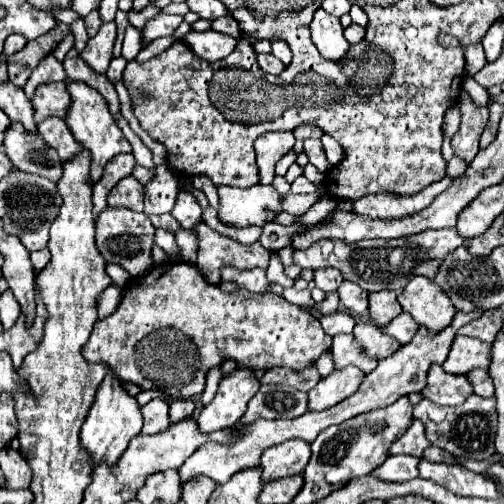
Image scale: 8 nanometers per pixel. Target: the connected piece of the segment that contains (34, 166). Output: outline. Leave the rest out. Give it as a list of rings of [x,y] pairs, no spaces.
[[[17,122],[7,130],[3,148],[13,166],[23,172],[43,176],[51,182],[57,182],[63,174],[63,166],[57,152],[49,148],[43,140],[39,140],[37,134],[27,132]]]

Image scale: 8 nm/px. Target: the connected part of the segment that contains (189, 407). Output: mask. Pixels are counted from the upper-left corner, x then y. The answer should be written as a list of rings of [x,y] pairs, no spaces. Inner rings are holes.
[[[173,400],[173,402],[171,402],[171,408],[169,408],[171,422],[179,422],[179,420],[191,416],[193,412],[195,412],[193,400]]]

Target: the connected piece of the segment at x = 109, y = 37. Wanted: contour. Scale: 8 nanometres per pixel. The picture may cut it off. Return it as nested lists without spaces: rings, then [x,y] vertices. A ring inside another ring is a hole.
[[[107,22],[101,26],[97,36],[89,38],[87,46],[81,52],[81,58],[97,72],[105,74],[109,68],[109,62],[113,58],[113,44],[117,38],[117,28],[113,22]]]

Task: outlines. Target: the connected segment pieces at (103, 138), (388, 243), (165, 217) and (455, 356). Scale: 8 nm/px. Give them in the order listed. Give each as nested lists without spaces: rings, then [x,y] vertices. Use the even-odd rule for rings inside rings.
[[[69,82],[67,84],[67,90],[71,94],[71,106],[69,106],[69,114],[67,114],[67,126],[69,130],[73,132],[75,140],[91,152],[91,166],[89,166],[89,184],[95,186],[97,180],[101,180],[103,176],[103,170],[107,166],[107,162],[111,158],[115,158],[117,154],[123,154],[123,152],[131,152],[131,144],[125,140],[121,128],[117,126],[117,120],[111,116],[109,112],[109,106],[105,102],[105,98],[93,90],[91,86],[83,84],[83,82]]]
[[[441,228],[441,230],[425,230],[413,236],[401,236],[393,240],[359,240],[359,244],[343,244],[341,240],[317,240],[305,250],[293,248],[293,264],[301,268],[337,268],[345,280],[359,284],[367,292],[379,292],[387,288],[403,290],[405,284],[417,274],[435,278],[439,264],[451,254],[455,248],[465,246],[467,238],[459,236],[457,228]]]
[[[171,213],[151,215],[149,218],[155,228],[162,228],[173,233],[180,228],[180,224],[173,218]]]
[[[457,336],[449,358],[443,362],[443,368],[451,374],[467,374],[475,368],[489,368],[491,364],[491,344],[467,338],[467,336]]]

